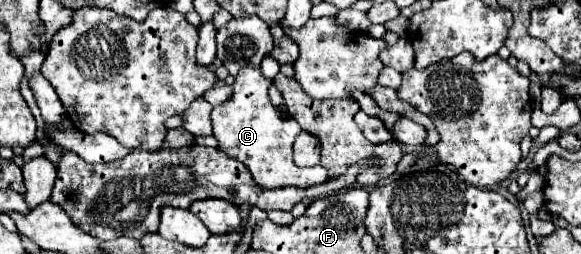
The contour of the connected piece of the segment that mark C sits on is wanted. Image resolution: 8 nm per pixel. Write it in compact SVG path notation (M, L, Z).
M245 67L235 77L233 93L229 101L213 107L211 121L213 121L213 135L219 141L217 149L225 155L241 161L253 175L255 183L265 189L277 187L313 187L329 179L329 171L323 165L315 167L297 167L293 163L293 143L295 137L303 131L293 117L283 117L279 107L275 107L267 95L271 81L267 81L259 69Z

